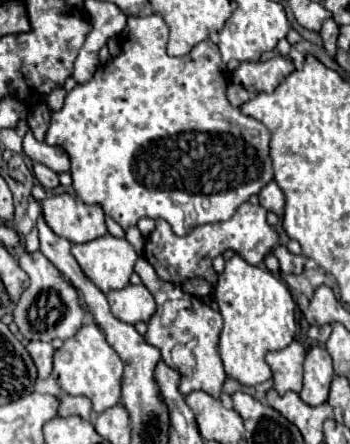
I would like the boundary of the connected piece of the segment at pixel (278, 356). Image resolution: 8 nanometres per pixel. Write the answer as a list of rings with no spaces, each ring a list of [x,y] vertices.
[[[293,341],[289,347],[273,351],[265,357],[267,365],[273,371],[273,389],[279,395],[285,395],[287,391],[301,391],[303,385],[303,361],[305,361],[307,345]]]

